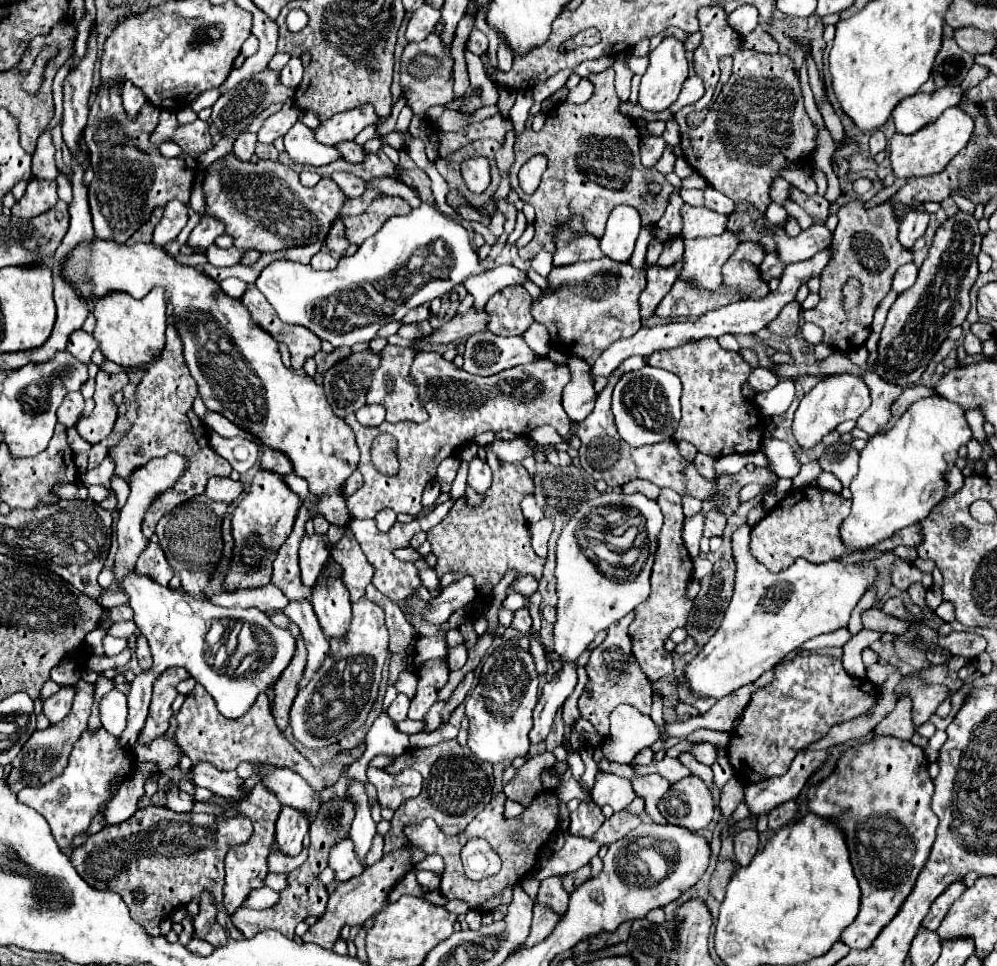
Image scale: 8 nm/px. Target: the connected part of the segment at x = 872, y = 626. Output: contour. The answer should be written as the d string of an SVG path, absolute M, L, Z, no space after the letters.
M867 610L863 612L863 626L869 630L879 630L879 632L895 632L895 634L905 634L911 626L911 620L901 620L895 616L885 614L883 610Z

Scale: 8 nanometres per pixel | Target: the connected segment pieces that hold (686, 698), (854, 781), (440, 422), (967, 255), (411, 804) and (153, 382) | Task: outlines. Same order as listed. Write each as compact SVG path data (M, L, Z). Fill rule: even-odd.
M663 488L657 498L657 504L665 516L665 522L663 522L663 528L657 538L655 564L653 564L653 574L651 574L651 594L645 602L641 602L635 608L635 620L629 626L629 636L631 636L631 644L633 644L631 652L637 660L637 664L641 664L641 672L645 672L645 678L649 682L657 682L665 676L672 676L677 683L679 700L691 704L697 708L699 713L704 714L717 700L692 698L685 680L682 677L673 676L673 658L665 650L665 640L669 638L669 634L675 628L683 628L687 624L687 616L693 606L693 600L687 598L687 586L693 578L693 562L683 544L683 538L681 538L683 520L685 520L683 508L681 508L681 496L677 496L677 492L673 492L669 488Z
M891 736L849 748L841 756L835 772L809 790L809 808L819 816L835 816L839 820L861 888L859 914L841 934L841 942L849 948L869 948L913 890L929 858L939 824L929 806L931 796L933 782L927 774L923 750Z
M421 350L413 364L411 376L427 404L429 420L423 424L383 422L377 428L367 428L357 422L355 416L347 416L345 422L353 428L360 450L359 472L365 484L347 498L349 512L353 518L375 518L379 510L391 508L395 514L417 516L421 512L423 488L435 478L437 467L445 456L453 456L465 442L471 442L477 430L511 430L527 436L531 430L543 424L553 424L559 436L569 432L569 418L561 406L561 392L569 382L569 368L557 366L547 358L503 370L501 374L481 378L473 376L461 368L455 368L441 354L433 350ZM379 434L393 434L397 440L399 472L395 476L385 476L375 470L371 462L370 448L373 438Z
M957 212L937 230L929 256L919 270L917 282L909 290L899 294L887 314L885 328L881 330L877 374L885 382L901 388L913 386L947 338L949 328L963 324L969 312L969 290L979 276L979 248L981 234L977 220L967 212Z
M443 740L435 746L429 746L429 748L411 748L409 752L401 754L395 758L395 764L387 768L387 772L401 772L401 768L415 768L417 772L421 772L423 776L423 790L417 798L411 798L407 802L403 802L397 810L395 810L395 816L391 820L391 830L385 834L385 854L393 852L393 850L399 850L405 846L407 838L403 834L403 828L407 824L417 824L425 818L433 818L437 822L437 826L441 828L443 834L447 836L455 836L455 834L461 834L467 824L491 802L493 798L493 766L491 764L485 764L481 760L477 760L473 756L473 752L467 748L467 746L461 746L457 740Z
M169 324L167 346L163 350L161 360L157 360L149 370L145 370L145 376L135 390L135 402L139 406L137 418L131 424L131 430L115 446L109 448L109 456L115 462L115 476L123 478L125 482L131 482L131 474L137 470L137 466L145 464L151 458L157 458L157 452L179 452L181 456L187 458L187 468L183 476L177 480L177 484L169 492L161 492L161 496L157 496L157 500L153 500L153 504L147 508L145 520L141 524L143 534L147 538L155 534L155 526L163 514L173 510L177 504L203 494L205 484L211 476L229 476L231 472L229 462L223 460L209 446L209 432L193 412L195 396L197 396L197 384L185 364L181 336L175 324Z

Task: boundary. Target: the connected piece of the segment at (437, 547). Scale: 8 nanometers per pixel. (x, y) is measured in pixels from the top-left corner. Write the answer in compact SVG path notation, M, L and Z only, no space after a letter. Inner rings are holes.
M499 462L499 470L493 472L493 486L483 494L479 506L469 506L463 496L455 502L447 518L427 532L427 542L437 558L437 576L451 572L455 574L455 582L463 576L471 576L477 596L481 586L499 584L509 570L515 570L521 576L533 574L533 578L541 580L545 560L533 552L529 526L521 512L521 500L533 492L533 478L521 462Z

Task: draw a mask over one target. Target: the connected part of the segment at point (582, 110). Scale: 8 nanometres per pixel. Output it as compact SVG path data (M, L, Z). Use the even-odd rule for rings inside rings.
M607 68L599 74L587 78L595 84L593 96L583 104L555 104L545 120L545 126L539 132L523 130L515 140L515 162L509 168L509 184L513 190L513 182L517 180L519 168L535 154L547 156L549 164L541 186L531 196L519 196L525 204L531 204L537 212L535 216L535 238L531 244L519 250L523 260L531 260L537 252L547 250L555 252L555 234L557 226L567 222L573 214L583 218L583 234L599 236L605 232L605 222L611 210L619 204L627 204L639 210L643 226L657 224L663 216L673 186L667 178L655 168L645 168L639 160L639 128L633 118L627 118L619 112L615 91L615 72ZM607 84L607 86L603 86ZM659 180L663 190L657 196L647 192L647 182Z

